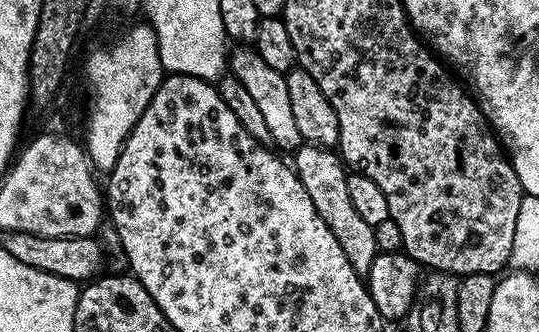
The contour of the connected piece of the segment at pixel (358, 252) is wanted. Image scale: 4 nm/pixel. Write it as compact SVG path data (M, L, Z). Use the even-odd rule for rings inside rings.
M303 145L293 152L292 166L298 175L300 185L304 185L304 193L312 197L312 205L316 205L316 213L332 229L332 237L340 241L340 249L344 249L344 257L356 269L360 276L369 276L372 269L372 261L380 252L376 245L376 233L374 227L356 213L356 208L352 205L352 196L348 194L348 181L346 180L348 168L342 162L339 152L328 147L315 147L313 145Z

